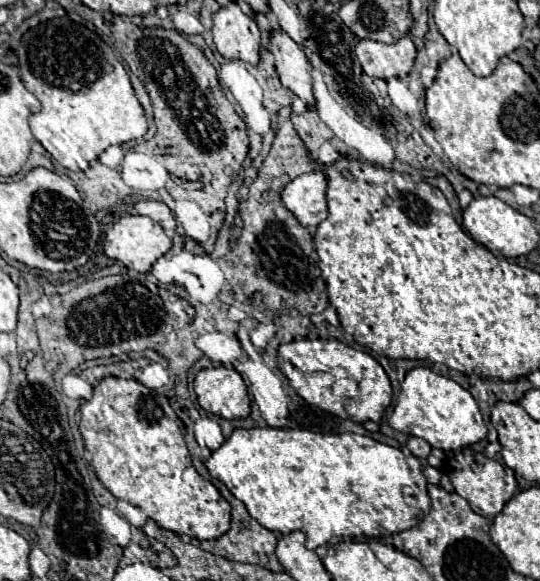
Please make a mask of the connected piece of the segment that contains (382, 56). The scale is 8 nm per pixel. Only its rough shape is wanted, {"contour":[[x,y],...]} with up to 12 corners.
{"contour":[[361,40],[355,54],[375,78],[405,78],[417,48]]}

